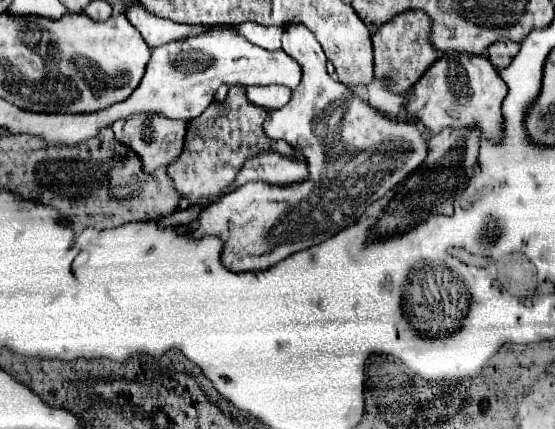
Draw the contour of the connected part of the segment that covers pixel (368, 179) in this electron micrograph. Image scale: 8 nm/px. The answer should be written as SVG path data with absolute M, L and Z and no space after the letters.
M287 26L283 28L283 50L295 58L303 68L303 80L293 92L291 100L279 108L271 110L263 128L271 138L283 138L295 146L309 164L309 178L293 186L271 186L265 182L249 182L237 190L221 196L211 206L203 208L197 216L197 228L189 230L191 238L217 236L223 240L221 264L233 272L245 270L265 270L275 262L287 258L293 252L305 250L313 244L335 236L339 230L351 226L355 218L365 212L365 206L379 200L387 190L401 182L409 172L413 172L427 154L427 142L421 138L417 124L387 120L375 112L367 102L353 96L353 92L341 82L327 74L327 58L317 42L317 38L307 30L307 26Z

